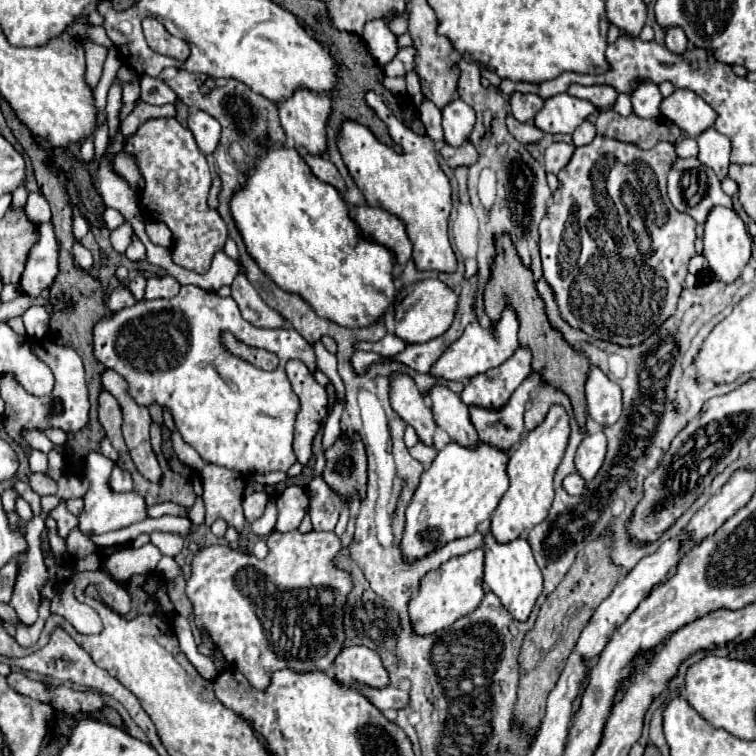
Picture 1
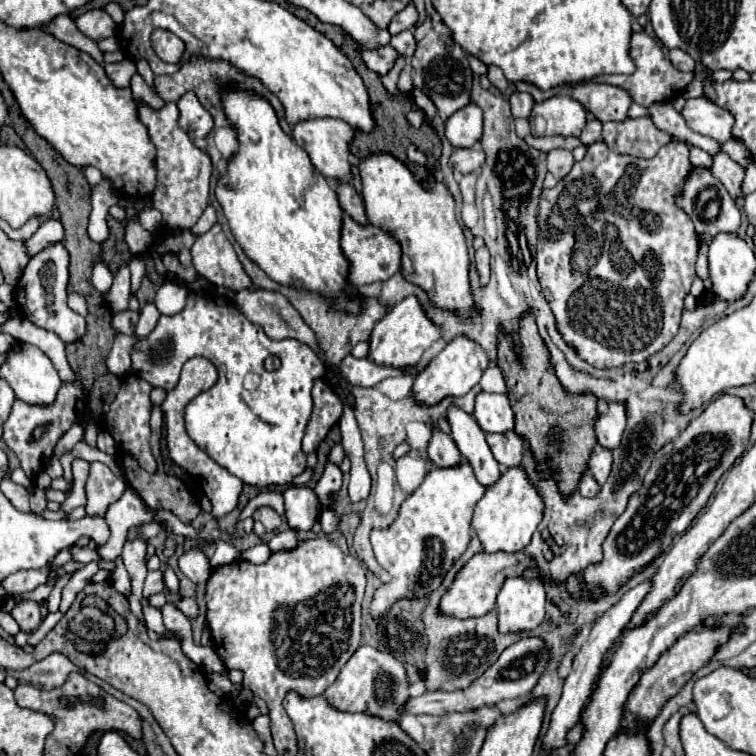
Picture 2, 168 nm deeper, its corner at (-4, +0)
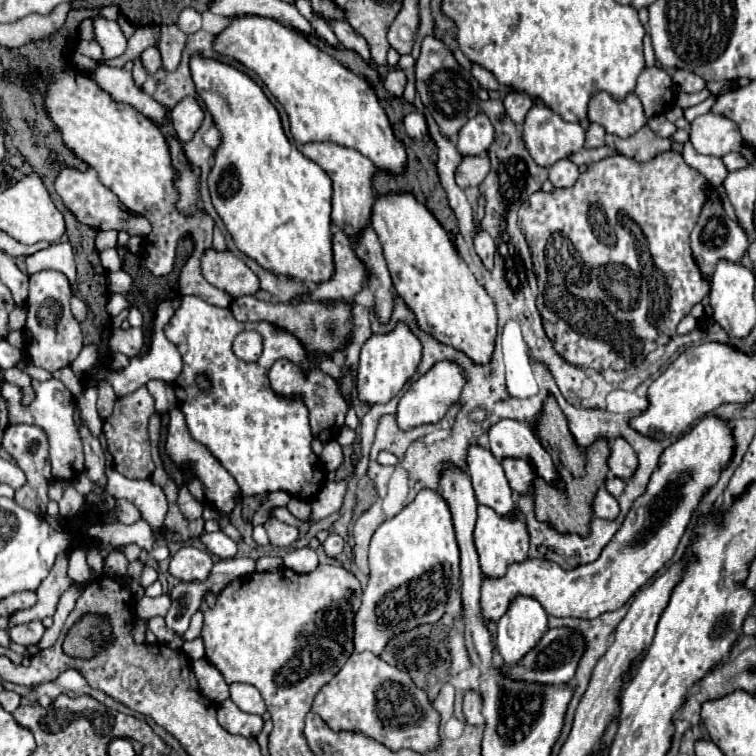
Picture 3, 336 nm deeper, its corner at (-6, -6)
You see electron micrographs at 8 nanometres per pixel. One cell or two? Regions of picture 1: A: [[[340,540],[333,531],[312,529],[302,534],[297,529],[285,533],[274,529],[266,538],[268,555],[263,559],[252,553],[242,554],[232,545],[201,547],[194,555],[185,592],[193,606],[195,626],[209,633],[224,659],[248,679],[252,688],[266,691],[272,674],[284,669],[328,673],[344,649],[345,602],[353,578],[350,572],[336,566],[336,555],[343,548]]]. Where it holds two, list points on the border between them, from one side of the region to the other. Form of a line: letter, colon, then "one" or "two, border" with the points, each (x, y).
A: one

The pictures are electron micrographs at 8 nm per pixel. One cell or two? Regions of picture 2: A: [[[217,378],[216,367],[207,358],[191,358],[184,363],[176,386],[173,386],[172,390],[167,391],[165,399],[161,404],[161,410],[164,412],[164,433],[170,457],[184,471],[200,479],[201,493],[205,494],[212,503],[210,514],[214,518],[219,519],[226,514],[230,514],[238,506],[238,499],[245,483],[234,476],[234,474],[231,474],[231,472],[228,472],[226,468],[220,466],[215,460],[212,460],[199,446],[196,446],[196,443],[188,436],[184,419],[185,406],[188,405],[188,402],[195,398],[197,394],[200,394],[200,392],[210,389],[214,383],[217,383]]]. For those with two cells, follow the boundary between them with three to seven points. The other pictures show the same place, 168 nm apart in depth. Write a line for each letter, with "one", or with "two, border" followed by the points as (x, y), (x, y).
A: one

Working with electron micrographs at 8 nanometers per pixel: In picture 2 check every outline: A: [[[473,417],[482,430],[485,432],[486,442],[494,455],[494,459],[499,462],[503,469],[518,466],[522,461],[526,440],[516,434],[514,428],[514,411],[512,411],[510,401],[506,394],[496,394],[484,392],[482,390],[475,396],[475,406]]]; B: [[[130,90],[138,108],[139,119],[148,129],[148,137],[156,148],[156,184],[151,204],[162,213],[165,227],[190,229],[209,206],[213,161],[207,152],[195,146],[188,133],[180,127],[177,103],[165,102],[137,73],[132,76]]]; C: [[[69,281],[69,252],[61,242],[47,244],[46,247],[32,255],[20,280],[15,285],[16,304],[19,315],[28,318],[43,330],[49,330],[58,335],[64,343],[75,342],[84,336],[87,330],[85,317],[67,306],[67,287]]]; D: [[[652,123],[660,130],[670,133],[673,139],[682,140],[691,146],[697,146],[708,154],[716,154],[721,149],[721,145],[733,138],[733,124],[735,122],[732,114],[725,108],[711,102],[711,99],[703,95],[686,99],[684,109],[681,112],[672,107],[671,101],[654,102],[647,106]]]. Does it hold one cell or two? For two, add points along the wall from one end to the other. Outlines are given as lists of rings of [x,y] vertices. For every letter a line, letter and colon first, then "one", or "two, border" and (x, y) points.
A: two, border (512, 429), (503, 432), (487, 431), (485, 433)
B: two, border (167, 104), (157, 110), (144, 104), (137, 107)
C: one
D: two, border (681, 112), (685, 123), (691, 129), (712, 137), (720, 145)

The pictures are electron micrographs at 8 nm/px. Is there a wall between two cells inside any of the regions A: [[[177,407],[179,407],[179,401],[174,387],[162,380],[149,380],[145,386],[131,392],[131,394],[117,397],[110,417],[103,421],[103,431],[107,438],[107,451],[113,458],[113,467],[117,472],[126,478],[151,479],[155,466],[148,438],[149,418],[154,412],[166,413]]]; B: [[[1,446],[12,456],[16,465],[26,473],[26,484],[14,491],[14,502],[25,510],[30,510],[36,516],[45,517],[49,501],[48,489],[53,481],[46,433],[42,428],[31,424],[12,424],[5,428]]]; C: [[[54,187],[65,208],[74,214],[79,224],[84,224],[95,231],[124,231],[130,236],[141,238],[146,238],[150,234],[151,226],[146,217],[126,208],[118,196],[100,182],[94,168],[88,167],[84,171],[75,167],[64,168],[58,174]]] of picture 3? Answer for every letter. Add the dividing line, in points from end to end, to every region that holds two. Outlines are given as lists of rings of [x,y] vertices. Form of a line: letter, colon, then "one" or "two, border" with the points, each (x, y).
A: two, border (145, 386), (153, 399), (155, 411)
B: one
C: one

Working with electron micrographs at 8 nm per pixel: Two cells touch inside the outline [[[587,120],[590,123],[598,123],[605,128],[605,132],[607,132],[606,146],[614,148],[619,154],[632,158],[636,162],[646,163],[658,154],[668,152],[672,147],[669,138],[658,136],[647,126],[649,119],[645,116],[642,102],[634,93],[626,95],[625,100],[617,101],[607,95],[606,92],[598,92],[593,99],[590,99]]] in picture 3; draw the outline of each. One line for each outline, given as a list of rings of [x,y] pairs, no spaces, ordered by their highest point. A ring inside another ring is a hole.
[[[598,92],[590,99],[587,120],[602,125],[607,134],[629,138],[646,126],[649,119],[636,94],[631,93],[625,100],[617,101],[606,92]]]
[[[643,126],[629,138],[619,138],[615,134],[607,134],[605,145],[614,148],[619,154],[632,158],[636,162],[646,163],[658,154],[668,152],[671,147],[669,138],[655,134],[649,126]]]

